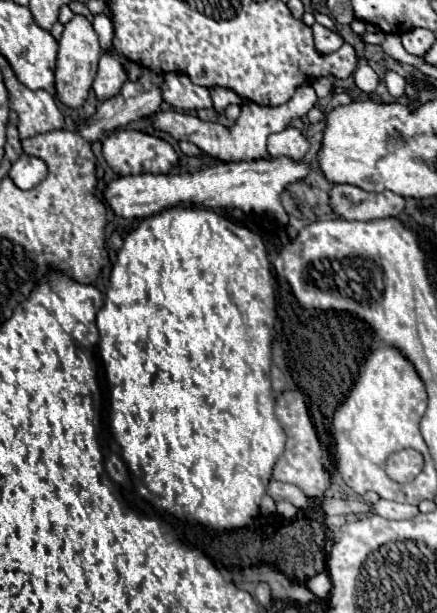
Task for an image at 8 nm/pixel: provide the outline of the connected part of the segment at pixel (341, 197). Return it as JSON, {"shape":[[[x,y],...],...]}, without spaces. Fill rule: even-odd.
{"shape":[[[338,183],[330,189],[330,207],[346,221],[372,221],[386,215],[398,215],[402,211],[402,201],[394,201],[392,195],[394,193],[390,191],[368,193],[356,185]]]}

